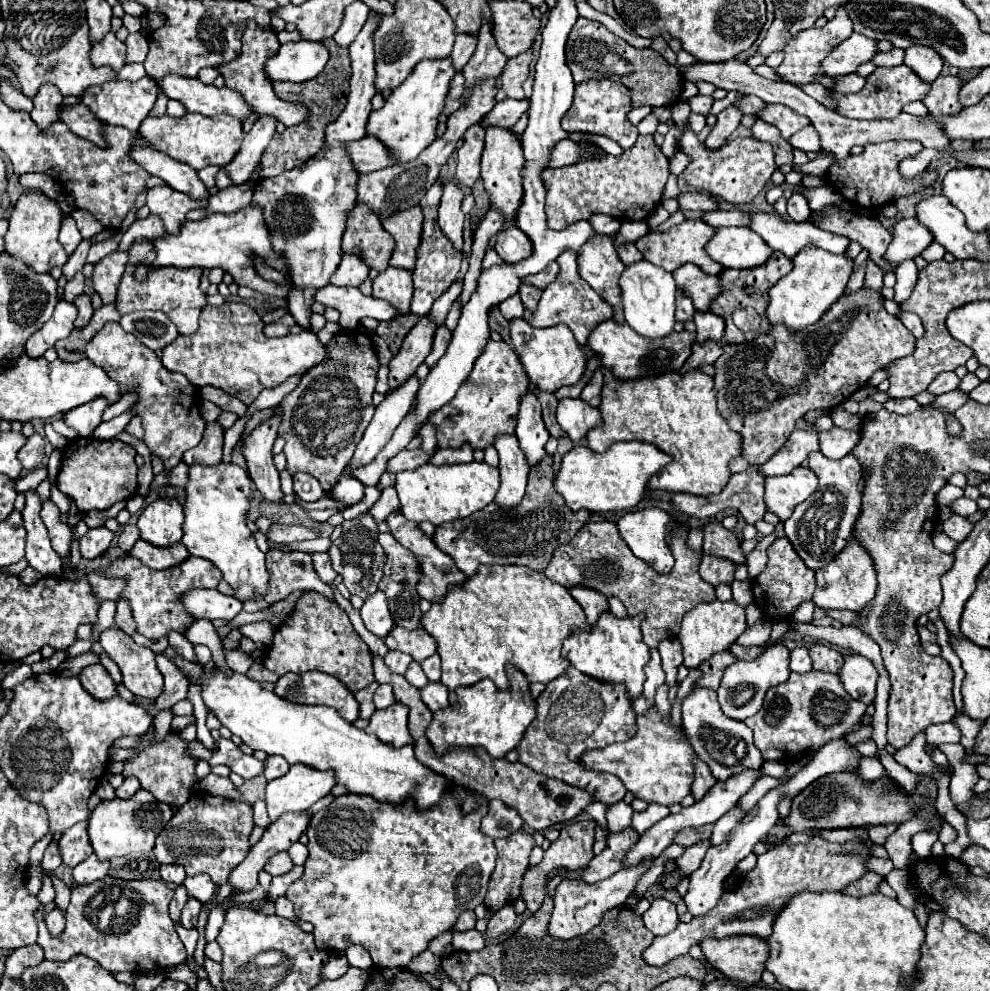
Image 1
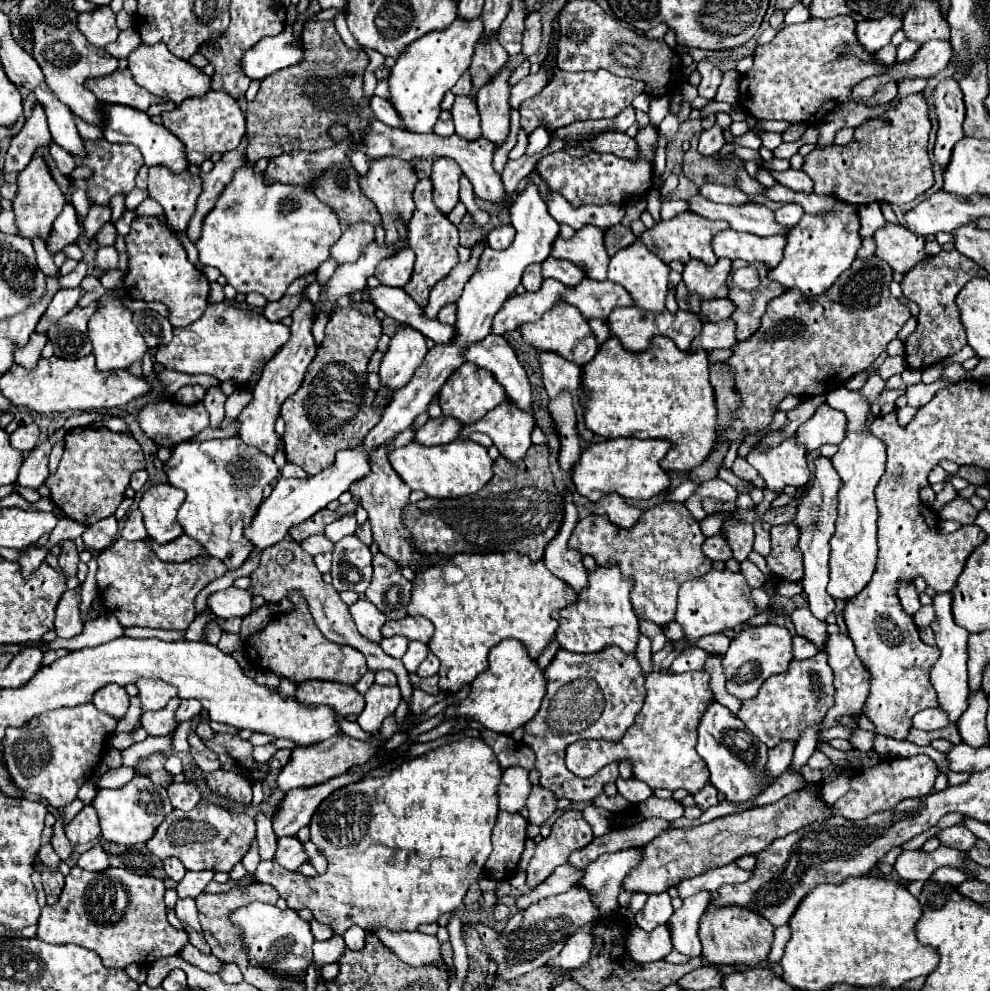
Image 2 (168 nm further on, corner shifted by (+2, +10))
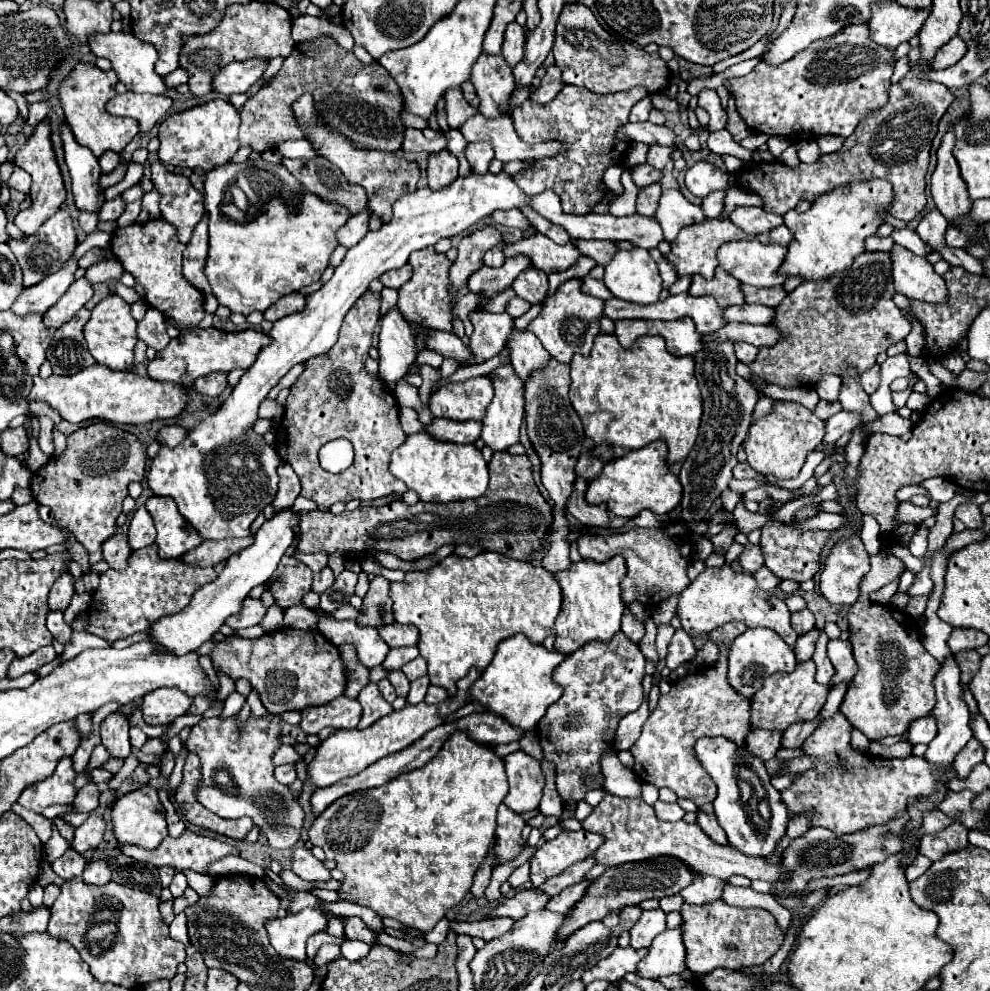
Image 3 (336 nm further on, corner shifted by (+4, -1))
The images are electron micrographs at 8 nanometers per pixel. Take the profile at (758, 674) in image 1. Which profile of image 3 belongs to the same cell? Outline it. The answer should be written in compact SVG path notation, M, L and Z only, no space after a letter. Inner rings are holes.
M746 629L738 635L728 649L728 683L736 693L750 699L764 685L764 679L774 673L790 673L796 667L796 657L792 647L770 629Z

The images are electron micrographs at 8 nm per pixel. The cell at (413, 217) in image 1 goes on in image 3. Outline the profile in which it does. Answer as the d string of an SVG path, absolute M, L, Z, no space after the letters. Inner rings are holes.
M302 95L294 105L294 115L298 119L300 125L304 125L306 129L306 137L312 143L312 147L326 157L330 163L334 163L336 167L340 167L340 171L344 173L344 177L354 183L364 187L366 195L368 195L368 207L380 215L382 223L388 223L392 219L392 205L398 197L402 197L404 193L412 193L416 189L418 177L420 177L420 169L416 163L406 161L406 159L398 159L392 157L392 153L370 153L370 151L362 151L352 147L352 143L348 139L344 139L340 133L330 133L320 125L320 119L316 115L316 109L312 109L312 95Z

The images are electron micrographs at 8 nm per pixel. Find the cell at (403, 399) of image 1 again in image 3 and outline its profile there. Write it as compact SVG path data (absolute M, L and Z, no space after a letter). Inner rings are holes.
M398 309L388 311L388 315L382 317L380 325L380 377L386 383L396 383L408 373L410 365L418 357L416 337Z

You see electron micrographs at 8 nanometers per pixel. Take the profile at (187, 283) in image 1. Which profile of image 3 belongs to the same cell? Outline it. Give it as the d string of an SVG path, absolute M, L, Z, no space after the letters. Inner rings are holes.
M162 217L150 219L146 223L134 223L112 233L110 243L112 253L130 271L138 285L144 289L144 303L158 309L164 317L174 319L178 325L196 327L204 319L204 295L194 289L190 281L182 275L182 251L184 245L176 237L176 229L168 225Z

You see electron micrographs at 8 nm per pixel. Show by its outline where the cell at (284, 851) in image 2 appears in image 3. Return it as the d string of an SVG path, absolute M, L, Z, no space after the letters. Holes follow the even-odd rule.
M300 845L294 849L290 861L292 861L292 871L306 881L316 883L316 881L328 881L330 879L330 871L322 865L322 861L318 861L308 849L304 849Z

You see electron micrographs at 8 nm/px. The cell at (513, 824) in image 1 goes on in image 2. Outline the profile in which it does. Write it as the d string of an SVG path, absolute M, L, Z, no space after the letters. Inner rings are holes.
M510 766L502 774L502 782L498 786L498 800L500 810L506 812L520 812L530 796L532 784L528 780L528 772L520 766Z

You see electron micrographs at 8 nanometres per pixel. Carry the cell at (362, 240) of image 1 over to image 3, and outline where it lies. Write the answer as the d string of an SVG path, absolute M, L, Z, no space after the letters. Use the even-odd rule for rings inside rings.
M324 157L316 159L282 159L284 167L310 191L318 193L320 199L344 205L352 215L368 209L366 193L360 185L352 185L346 177Z

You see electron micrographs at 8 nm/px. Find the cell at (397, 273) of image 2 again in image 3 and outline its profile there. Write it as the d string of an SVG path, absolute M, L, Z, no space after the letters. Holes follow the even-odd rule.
M404 265L404 269L394 269L394 271L388 271L380 277L382 285L384 287L392 287L392 289L400 289L406 281L410 281L412 277L412 267L410 265Z

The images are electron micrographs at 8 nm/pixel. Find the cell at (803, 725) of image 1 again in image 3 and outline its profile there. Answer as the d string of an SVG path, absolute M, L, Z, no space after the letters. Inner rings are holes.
M814 661L798 663L792 673L774 673L774 675L770 675L764 681L764 687L752 697L752 709L750 709L752 729L766 729L766 731L784 733L792 723L816 719L822 705L826 703L830 687L820 685L814 675L816 675Z

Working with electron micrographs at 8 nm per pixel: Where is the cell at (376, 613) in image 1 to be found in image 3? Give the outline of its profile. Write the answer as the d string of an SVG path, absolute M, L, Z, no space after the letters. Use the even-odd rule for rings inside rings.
M322 619L318 629L332 641L336 647L338 645L352 645L358 653L358 659L364 667L372 669L384 661L388 655L390 647L384 643L384 639L378 635L376 627L366 627L358 625L358 621L336 621L336 619Z

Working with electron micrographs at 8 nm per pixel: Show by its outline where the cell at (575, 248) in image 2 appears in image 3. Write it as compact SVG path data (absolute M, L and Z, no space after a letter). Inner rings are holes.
M544 235L506 245L504 253L506 253L506 257L524 253L532 259L532 265L544 273L566 271L580 259L580 249L576 249L576 245L572 241L568 241L566 245L556 245L556 243L552 243L552 239L548 239Z

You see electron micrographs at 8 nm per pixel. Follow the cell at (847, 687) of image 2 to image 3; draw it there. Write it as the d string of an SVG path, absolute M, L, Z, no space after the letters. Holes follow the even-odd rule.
M832 639L828 643L828 657L836 669L836 675L832 677L832 687L838 687L840 683L850 685L858 667L852 655L852 645L850 641L842 641L842 639Z

